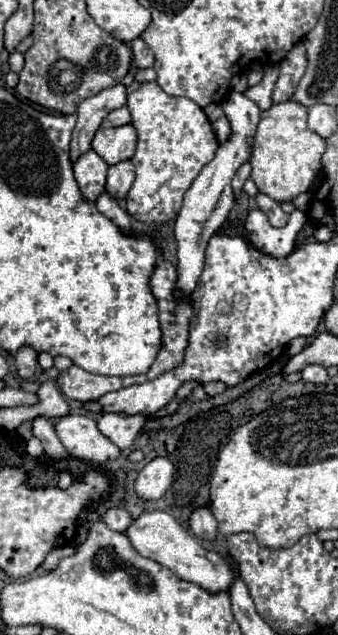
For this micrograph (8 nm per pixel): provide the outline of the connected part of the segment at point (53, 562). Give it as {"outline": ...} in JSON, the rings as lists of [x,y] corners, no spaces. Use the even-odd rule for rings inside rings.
{"outline":[[[71,545],[53,549],[53,551],[47,555],[47,559],[45,559],[45,563],[43,563],[43,569],[45,569],[45,571],[53,571],[63,557],[69,557],[69,555],[73,555],[73,553],[75,553],[75,547],[71,547]]]}

